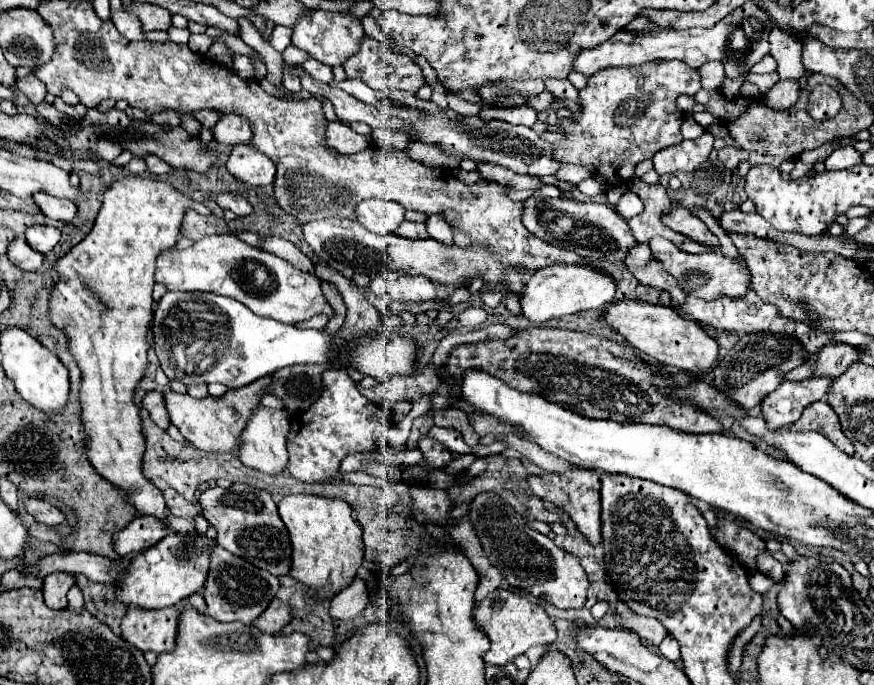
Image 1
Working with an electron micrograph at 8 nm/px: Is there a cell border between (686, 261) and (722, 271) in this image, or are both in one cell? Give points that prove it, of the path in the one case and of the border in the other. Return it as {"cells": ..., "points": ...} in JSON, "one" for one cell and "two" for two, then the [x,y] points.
{"cells":"one","points":[[704,268]]}

